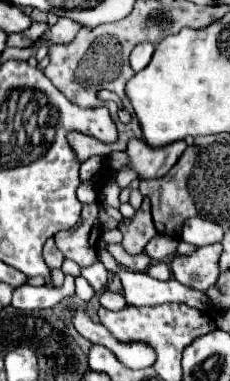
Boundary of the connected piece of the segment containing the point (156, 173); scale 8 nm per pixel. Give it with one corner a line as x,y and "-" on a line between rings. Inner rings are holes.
133,138
127,146
127,154
131,158
129,168
137,170
139,178
161,178
181,158
185,148
185,142
171,142
161,150
153,150
153,146
145,146
145,140

